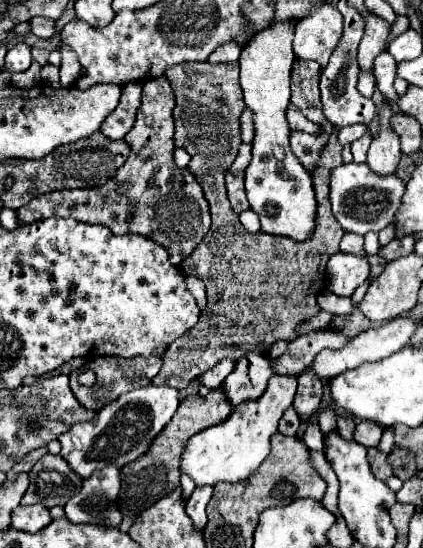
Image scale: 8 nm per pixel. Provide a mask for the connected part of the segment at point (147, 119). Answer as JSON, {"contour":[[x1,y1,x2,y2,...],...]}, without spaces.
{"contour":[[156,77,156,81,146,81,142,87,142,105,136,115,134,127,124,135,124,141,130,145,130,155,128,161,118,169,116,177,112,177,106,185,102,185,98,191,96,187,90,189,62,189,62,191,52,191,44,193,40,197,34,197,28,205,20,207,18,213,18,223,28,225,38,219,46,217,72,217,84,223,100,223,106,225,114,235,124,235,124,233,138,233,144,237,150,237,158,241,168,253,172,265,180,265,188,253,196,249,196,245,202,241,202,237,210,229,210,211,208,211,208,201,202,195,200,185,192,177,188,169,180,169,174,163,172,151,174,151,174,119,172,119,172,109,174,109,174,93,170,89,170,83,166,77]]}

